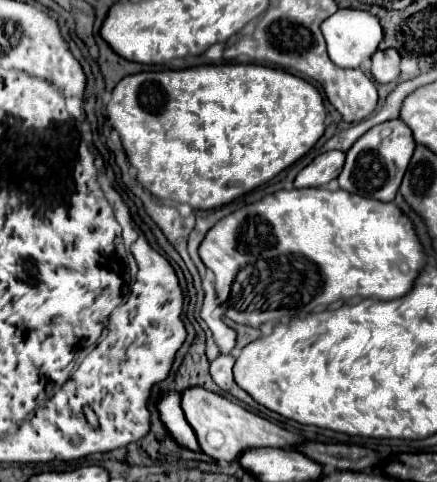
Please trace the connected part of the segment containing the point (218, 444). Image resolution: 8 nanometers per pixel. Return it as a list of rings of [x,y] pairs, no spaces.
[[[201,386],[197,388],[189,388],[183,390],[183,400],[181,400],[181,408],[185,412],[187,422],[191,424],[191,428],[197,434],[199,446],[201,450],[219,460],[219,462],[233,462],[239,458],[239,454],[247,448],[255,448],[255,446],[275,446],[275,448],[291,448],[297,442],[301,442],[303,438],[299,438],[297,434],[291,434],[283,428],[279,428],[277,424],[271,424],[269,420],[245,410],[243,406],[231,402],[229,398],[215,394],[211,390],[205,390]]]

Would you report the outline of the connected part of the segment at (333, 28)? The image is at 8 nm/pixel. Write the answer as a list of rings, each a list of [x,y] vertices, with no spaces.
[[[345,8],[345,10],[337,10],[333,16],[329,16],[323,24],[321,24],[321,32],[327,40],[327,52],[329,58],[341,66],[341,68],[359,68],[361,62],[369,60],[373,56],[373,52],[377,50],[381,38],[383,38],[383,30],[379,24],[379,18],[367,10],[353,10],[353,8]]]

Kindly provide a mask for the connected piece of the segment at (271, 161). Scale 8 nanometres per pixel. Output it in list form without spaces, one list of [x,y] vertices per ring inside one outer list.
[[[209,64],[209,66],[195,66],[195,68],[185,68],[185,70],[161,70],[161,72],[139,72],[133,76],[125,76],[115,88],[113,96],[107,104],[107,116],[111,120],[113,130],[117,130],[123,150],[127,154],[129,164],[137,170],[137,182],[143,186],[145,192],[153,194],[153,198],[161,198],[161,202],[171,202],[171,204],[189,204],[195,210],[211,210],[217,206],[223,206],[249,190],[269,182],[273,176],[277,176],[281,170],[291,166],[295,160],[299,160],[303,154],[311,150],[311,146],[321,138],[325,132],[325,106],[323,98],[317,92],[315,86],[309,82],[261,64]]]

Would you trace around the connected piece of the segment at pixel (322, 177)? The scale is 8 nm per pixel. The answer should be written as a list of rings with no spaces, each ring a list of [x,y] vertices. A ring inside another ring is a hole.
[[[329,150],[319,154],[313,162],[309,162],[295,178],[295,188],[309,188],[309,186],[323,186],[329,180],[337,178],[343,168],[345,154],[339,150]]]

